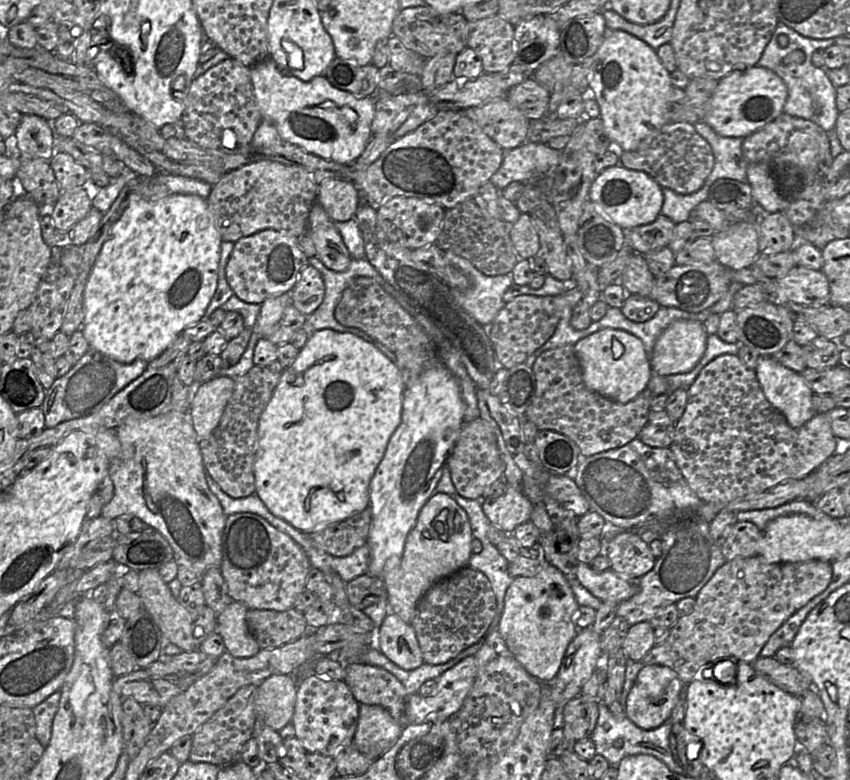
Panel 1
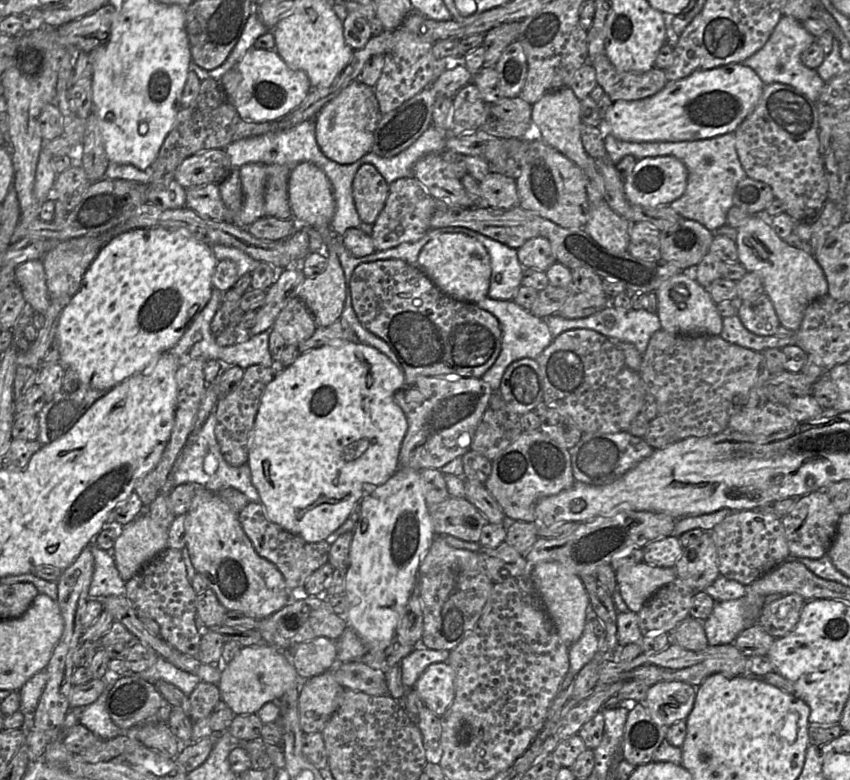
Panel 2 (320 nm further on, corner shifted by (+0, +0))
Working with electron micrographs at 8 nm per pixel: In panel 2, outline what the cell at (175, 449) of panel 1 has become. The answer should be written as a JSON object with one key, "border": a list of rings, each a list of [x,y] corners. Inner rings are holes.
{"border":[[[198,489],[185,516],[185,546],[193,567],[207,579],[207,586],[214,591],[226,610],[239,611],[251,618],[262,620],[291,602],[291,590],[282,573],[272,562],[256,552],[240,524],[238,514],[219,498],[217,492]]]}

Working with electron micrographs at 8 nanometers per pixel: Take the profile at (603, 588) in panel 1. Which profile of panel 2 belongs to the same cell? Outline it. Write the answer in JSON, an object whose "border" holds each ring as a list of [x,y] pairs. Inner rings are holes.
{"border":[[[645,562],[615,572],[617,589],[629,611],[638,613],[644,603],[661,587],[672,582],[676,571],[671,567],[656,567]]]}

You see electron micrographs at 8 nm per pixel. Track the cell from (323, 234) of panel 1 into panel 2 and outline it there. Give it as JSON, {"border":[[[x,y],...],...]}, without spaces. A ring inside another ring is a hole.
{"border":[[[301,162],[293,168],[288,199],[292,218],[300,226],[330,225],[335,213],[333,189],[326,174],[316,165]]]}

